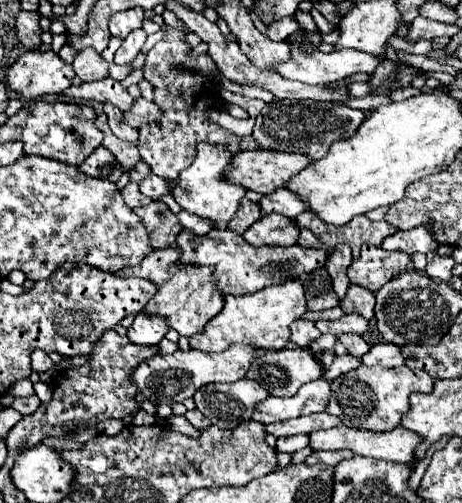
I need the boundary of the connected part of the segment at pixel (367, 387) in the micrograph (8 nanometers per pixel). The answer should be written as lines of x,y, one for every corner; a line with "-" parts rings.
357,367
347,375
341,375
331,381
331,397
327,403
327,413
341,419
345,427
367,429
367,431
391,431
401,423
403,413
409,409
409,395
413,391
431,393
433,379
421,369
397,367

